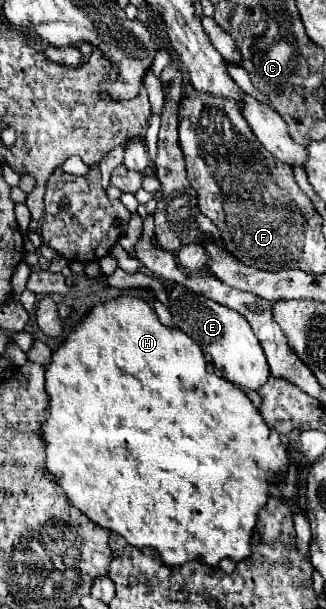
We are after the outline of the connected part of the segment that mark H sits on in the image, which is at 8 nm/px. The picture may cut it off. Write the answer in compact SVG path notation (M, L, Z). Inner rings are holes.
M123 294L115 300L97 302L85 314L85 318L71 328L69 336L53 352L51 362L45 366L45 392L49 396L47 416L41 426L41 438L45 444L45 466L51 474L55 474L57 482L75 508L79 508L99 526L121 534L131 546L155 548L167 566L179 566L195 558L201 558L209 566L217 566L221 558L233 558L235 562L239 562L251 554L249 538L257 522L257 514L267 502L269 484L277 480L279 472L289 468L287 444L281 442L275 430L267 428L259 410L241 390L237 390L229 380L223 380L215 372L207 370L203 350L179 328L163 326L155 310L145 300Z

